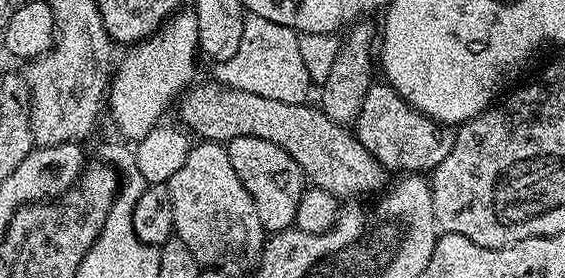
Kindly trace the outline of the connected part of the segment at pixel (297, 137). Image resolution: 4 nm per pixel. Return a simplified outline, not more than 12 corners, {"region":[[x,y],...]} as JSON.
{"region":[[192,83],[178,123],[203,142],[271,140],[314,187],[367,198],[389,173],[322,107]]}

